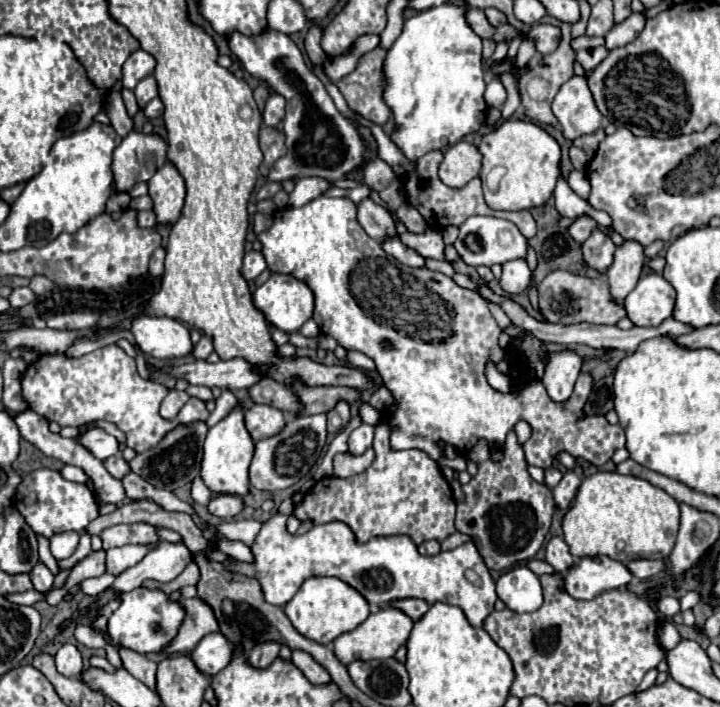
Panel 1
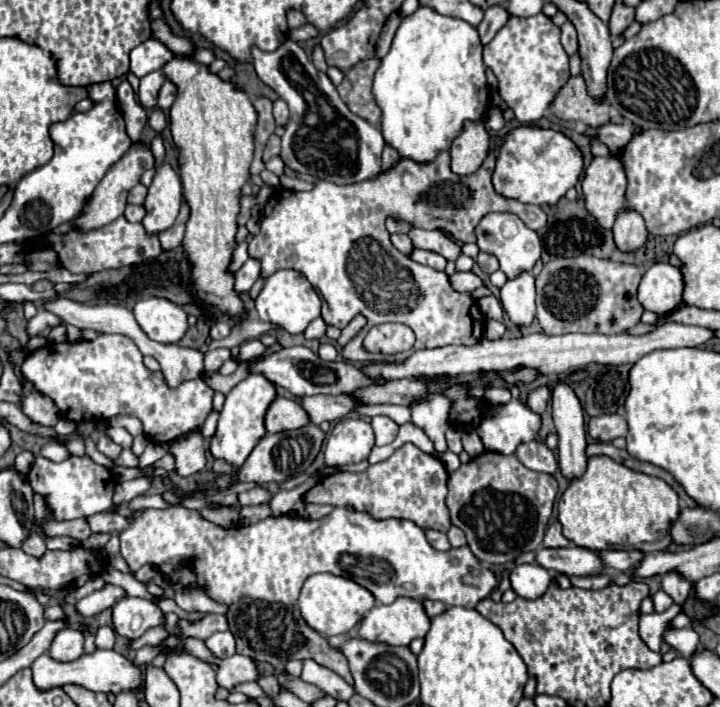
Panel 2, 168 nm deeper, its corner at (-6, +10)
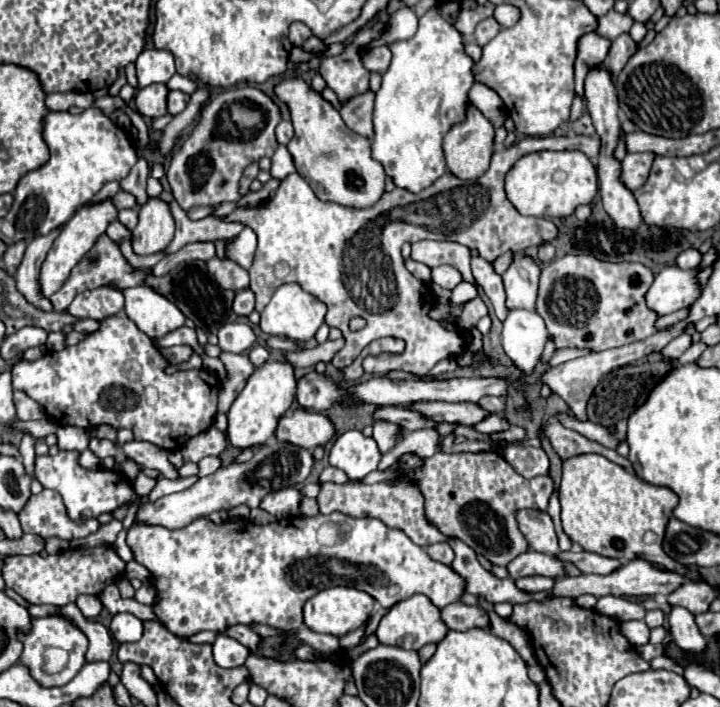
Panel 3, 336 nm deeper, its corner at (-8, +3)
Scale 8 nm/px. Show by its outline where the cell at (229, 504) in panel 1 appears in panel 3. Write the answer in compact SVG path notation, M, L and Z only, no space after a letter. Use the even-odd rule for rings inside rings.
M287 487L285 491L273 491L273 495L267 495L261 501L261 509L269 511L273 517L293 517L299 513L299 503L303 499L303 493L295 487Z

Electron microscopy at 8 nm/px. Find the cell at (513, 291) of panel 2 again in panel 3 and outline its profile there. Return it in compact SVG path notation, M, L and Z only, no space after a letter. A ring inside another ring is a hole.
M509 311L503 321L503 351L523 377L529 377L537 367L547 339L549 331L535 311Z

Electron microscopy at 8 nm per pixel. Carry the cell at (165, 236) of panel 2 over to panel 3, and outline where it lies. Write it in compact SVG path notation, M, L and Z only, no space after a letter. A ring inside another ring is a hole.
M255 87L227 89L201 107L199 121L181 149L173 155L167 179L177 203L187 211L201 203L239 201L239 179L251 163L261 157L271 157L279 147L275 127L281 121L281 111L263 91Z

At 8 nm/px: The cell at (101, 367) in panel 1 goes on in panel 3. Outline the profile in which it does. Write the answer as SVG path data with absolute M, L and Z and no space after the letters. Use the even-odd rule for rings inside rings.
M121 311L119 315L103 319L95 333L89 333L73 347L45 353L35 361L19 359L13 365L13 389L25 391L59 425L75 425L81 429L95 429L99 425L111 425L115 429L127 427L133 431L135 441L149 441L161 449L171 451L175 447L181 449L187 439L207 431L213 425L217 413L219 381L205 369L175 371L173 375L167 375L167 367L167 359L159 353L153 341Z

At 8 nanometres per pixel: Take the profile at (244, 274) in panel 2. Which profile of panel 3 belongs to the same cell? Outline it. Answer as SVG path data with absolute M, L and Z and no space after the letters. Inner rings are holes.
M239 291L233 301L233 311L237 315L247 317L253 311L253 305L255 305L255 295L251 291Z

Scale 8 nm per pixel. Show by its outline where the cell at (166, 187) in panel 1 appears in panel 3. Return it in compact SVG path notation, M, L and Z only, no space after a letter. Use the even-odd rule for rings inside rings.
M149 199L139 209L139 223L131 231L133 251L137 255L153 255L163 251L175 233L175 223L169 205L161 199Z

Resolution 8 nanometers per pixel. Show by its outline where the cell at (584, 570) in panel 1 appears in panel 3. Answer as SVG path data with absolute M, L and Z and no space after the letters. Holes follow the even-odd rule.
M527 551L521 553L513 563L507 565L509 577L511 579L521 579L527 575L545 575L545 577L563 577L563 563L551 555L537 553L537 551Z

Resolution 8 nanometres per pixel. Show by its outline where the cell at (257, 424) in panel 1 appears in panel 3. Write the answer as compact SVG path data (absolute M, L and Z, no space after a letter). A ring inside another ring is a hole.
M297 409L291 415L281 417L275 435L279 441L313 451L319 445L325 447L335 437L335 427L325 415L317 411Z

